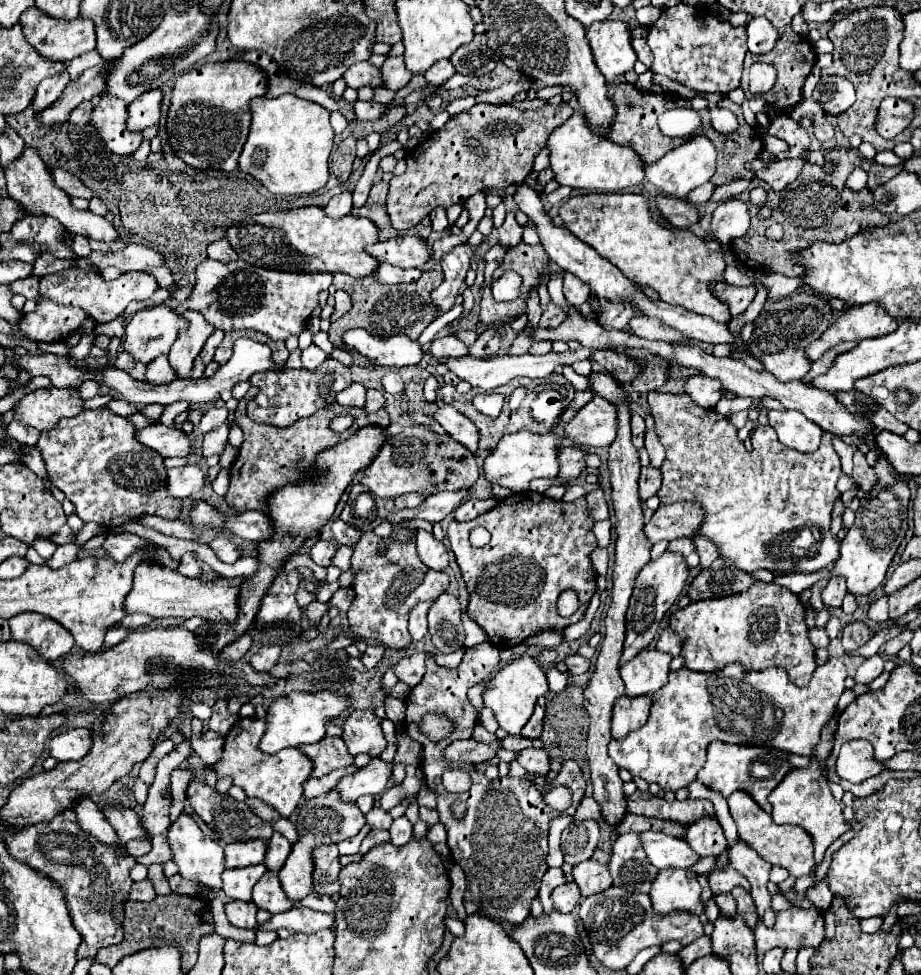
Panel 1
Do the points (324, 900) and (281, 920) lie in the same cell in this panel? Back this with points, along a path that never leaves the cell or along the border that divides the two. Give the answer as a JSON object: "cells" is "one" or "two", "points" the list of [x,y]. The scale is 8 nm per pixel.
{"cells":"two","points":[[297,906],[305,907],[314,911],[334,914]]}

